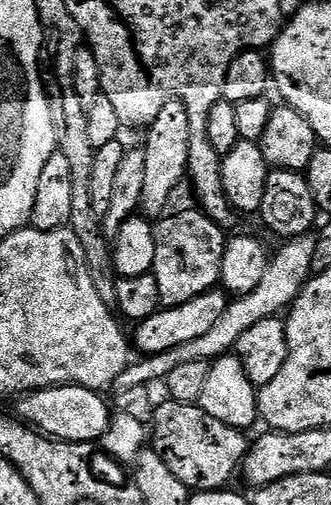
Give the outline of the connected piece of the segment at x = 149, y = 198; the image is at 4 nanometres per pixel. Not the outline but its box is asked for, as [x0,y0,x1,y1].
[141,100,191,218]

